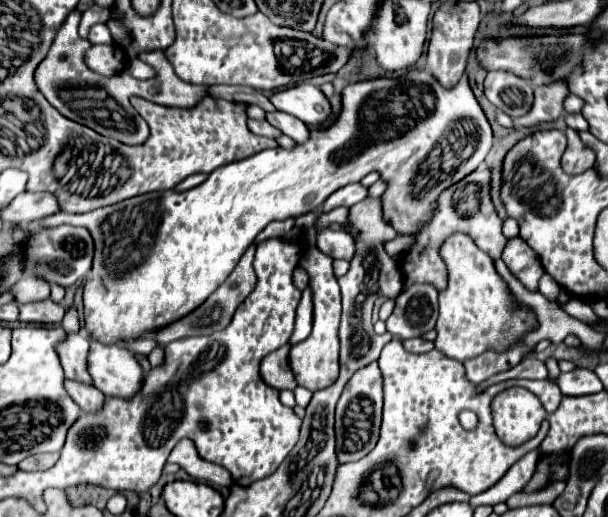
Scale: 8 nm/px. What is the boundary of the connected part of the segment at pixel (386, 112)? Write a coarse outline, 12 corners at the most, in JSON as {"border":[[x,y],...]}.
{"border":[[467,75],[349,83],[327,129],[83,225],[87,333],[197,309],[271,221],[377,171],[417,235],[493,145]]}

